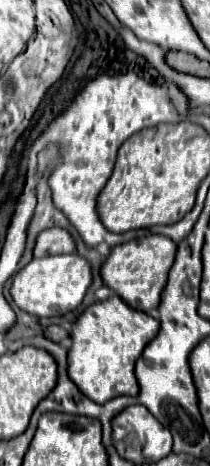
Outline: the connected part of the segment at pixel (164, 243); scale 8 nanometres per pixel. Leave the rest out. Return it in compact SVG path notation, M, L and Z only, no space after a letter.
M148 234L140 240L132 240L112 248L112 254L102 266L102 278L108 288L112 288L126 304L136 310L150 314L160 306L164 286L168 282L168 270L176 258L176 242L168 236Z

